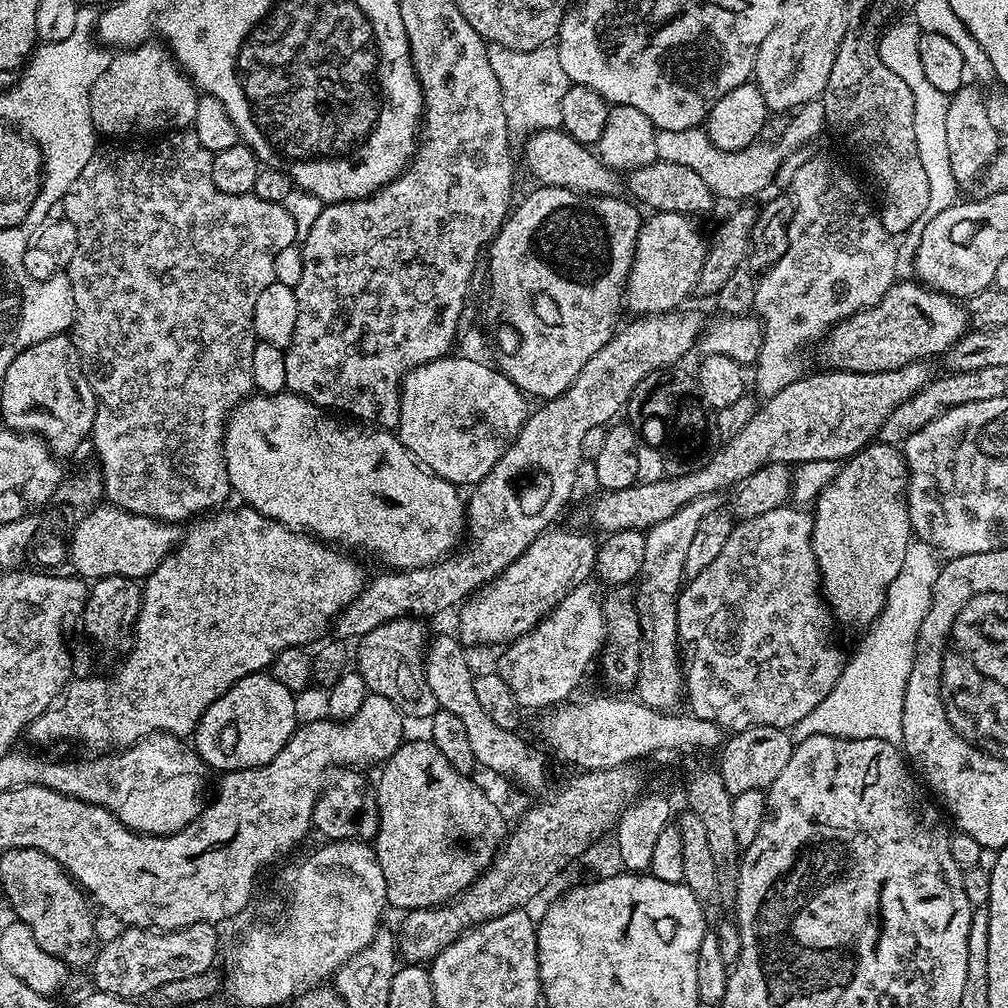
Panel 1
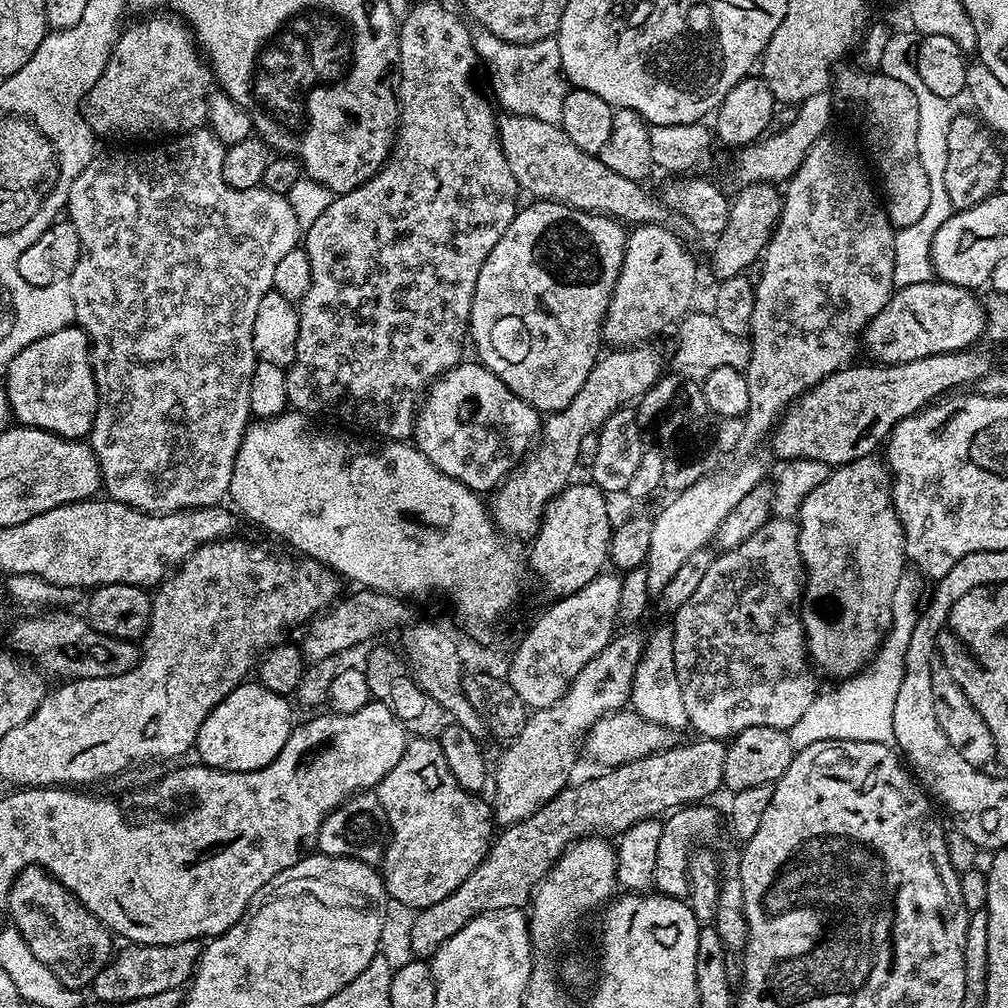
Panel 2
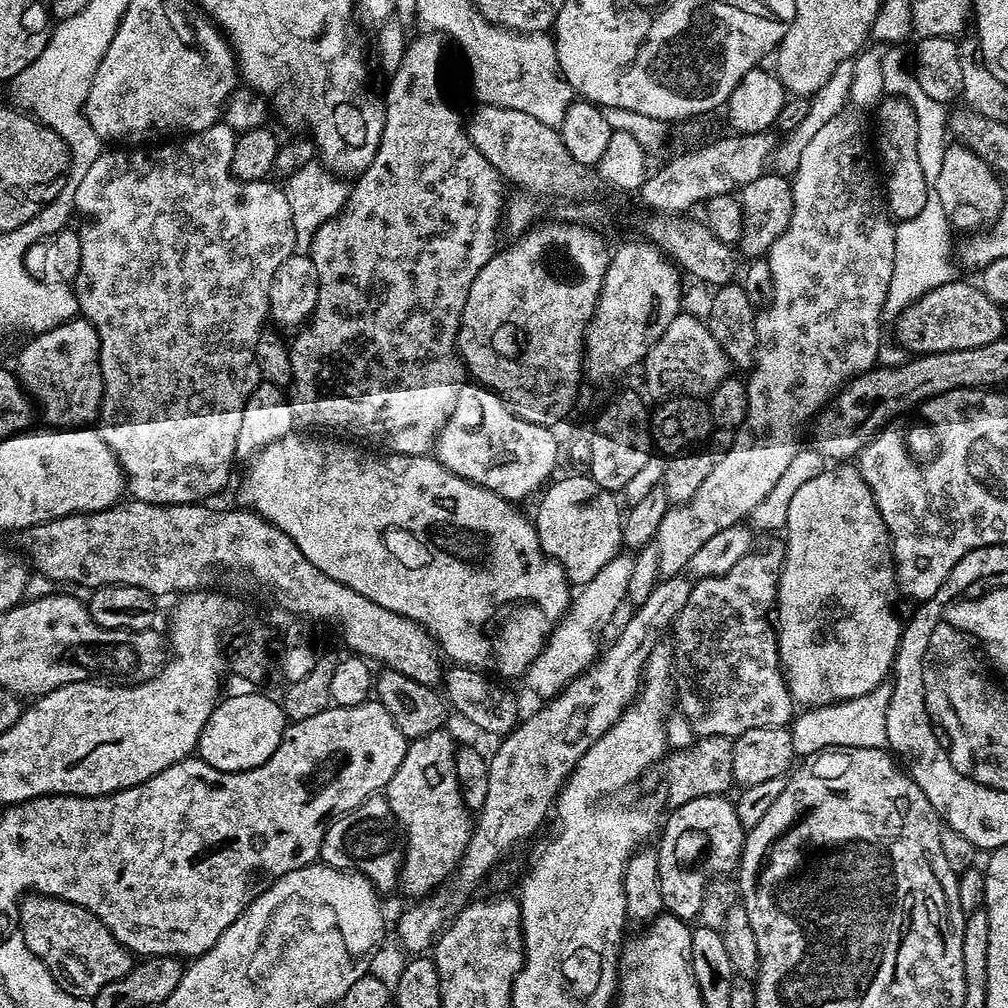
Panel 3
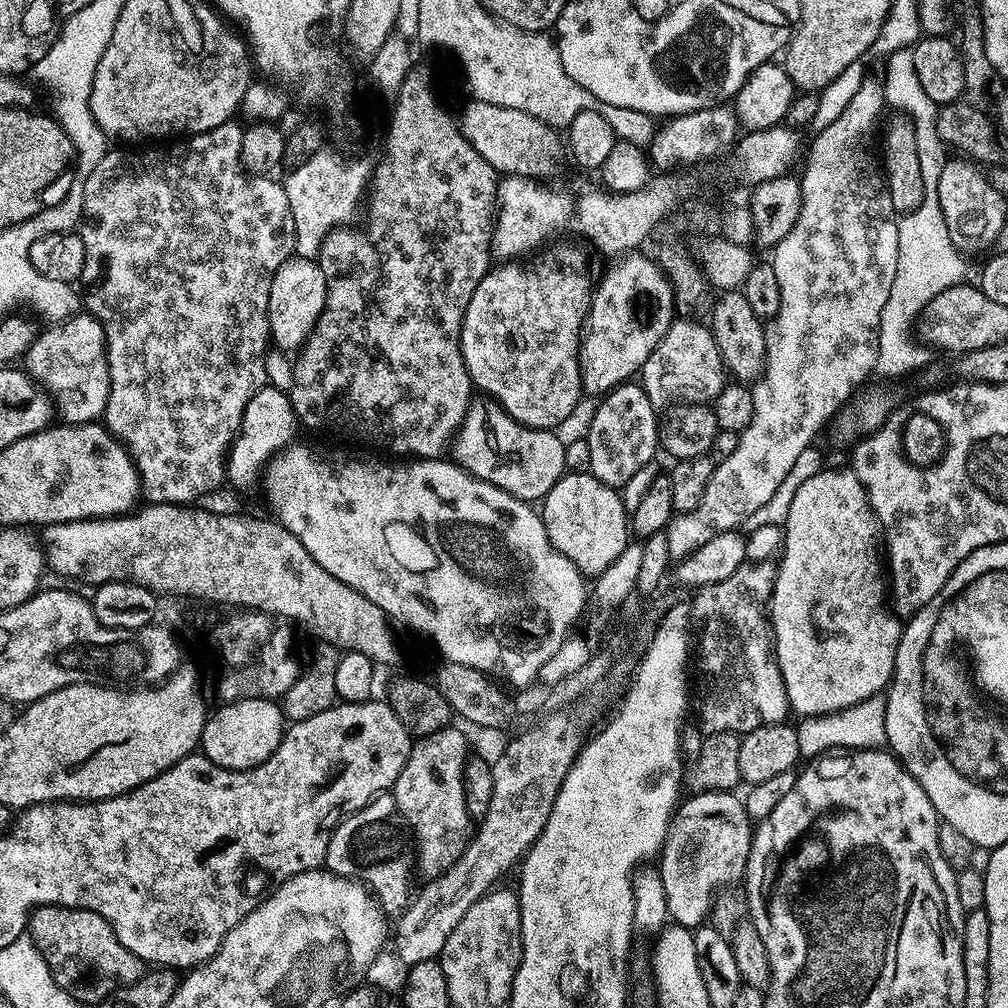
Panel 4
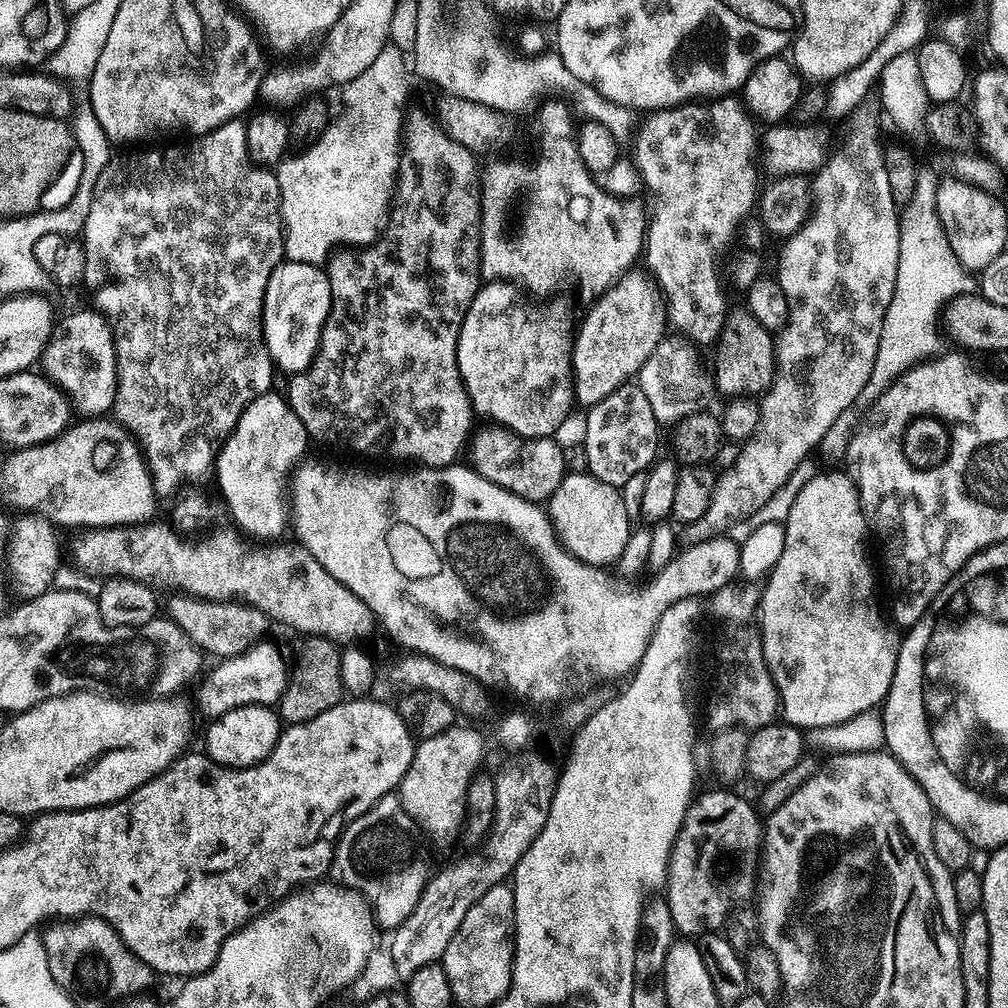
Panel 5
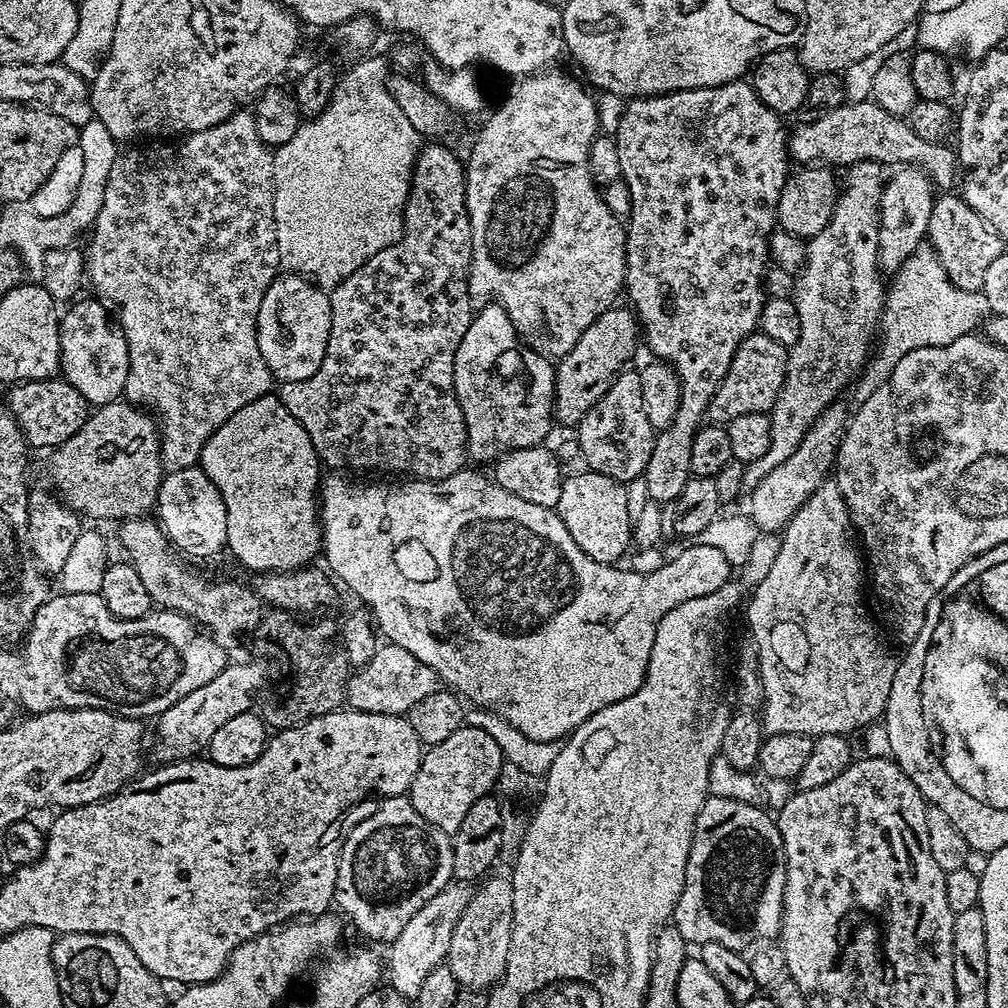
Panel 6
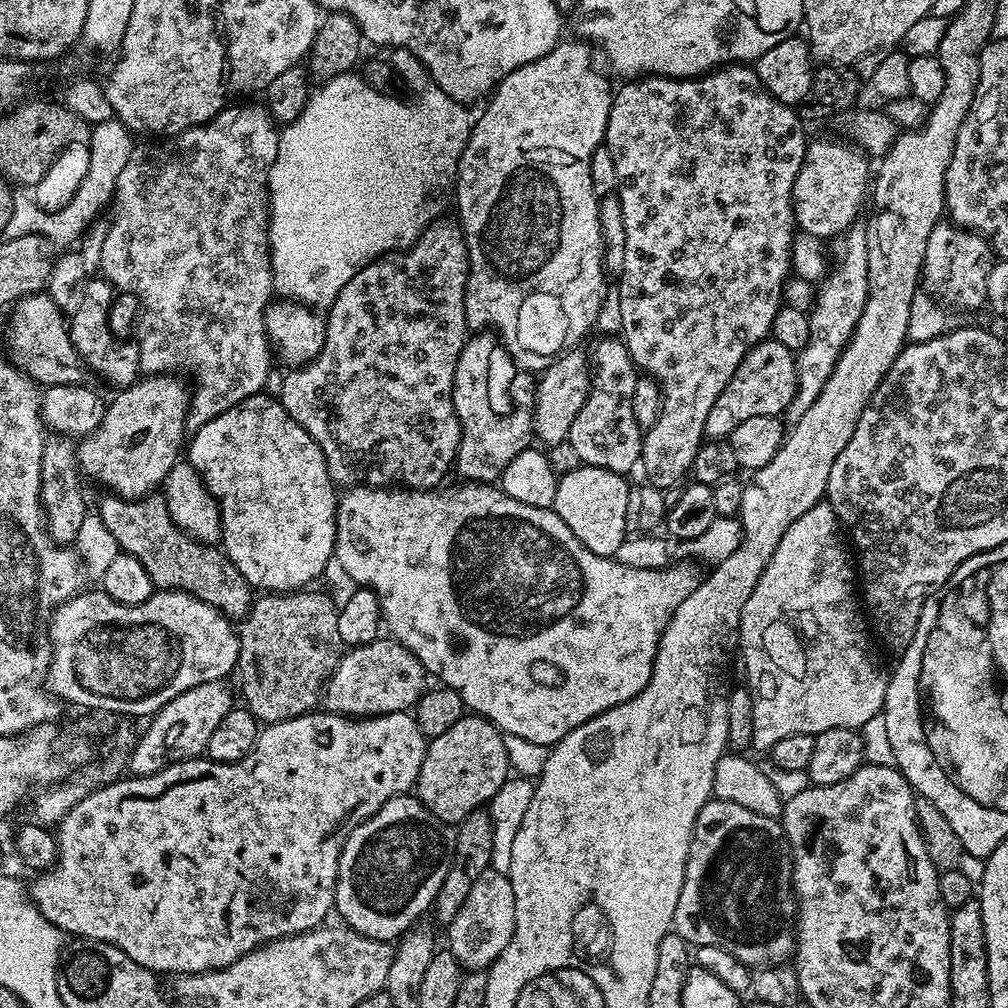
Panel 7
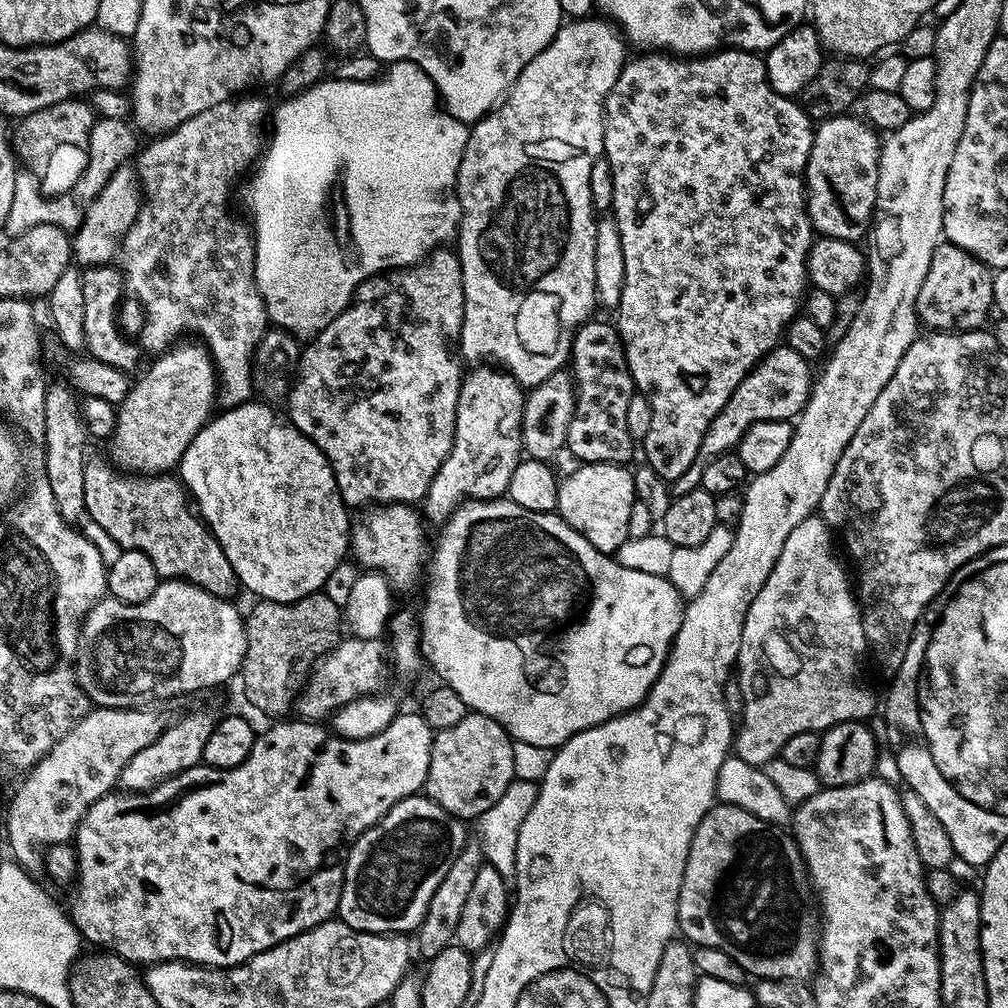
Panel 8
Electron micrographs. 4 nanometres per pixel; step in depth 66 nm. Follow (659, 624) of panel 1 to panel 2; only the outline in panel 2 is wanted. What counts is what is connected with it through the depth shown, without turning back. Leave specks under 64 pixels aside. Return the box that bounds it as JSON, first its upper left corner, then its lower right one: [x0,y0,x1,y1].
[629,456,765,731]

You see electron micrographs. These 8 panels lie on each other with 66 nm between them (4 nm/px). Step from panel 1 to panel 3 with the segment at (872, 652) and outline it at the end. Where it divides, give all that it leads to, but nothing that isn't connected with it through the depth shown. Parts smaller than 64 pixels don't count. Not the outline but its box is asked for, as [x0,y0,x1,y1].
[790,682,892,757]

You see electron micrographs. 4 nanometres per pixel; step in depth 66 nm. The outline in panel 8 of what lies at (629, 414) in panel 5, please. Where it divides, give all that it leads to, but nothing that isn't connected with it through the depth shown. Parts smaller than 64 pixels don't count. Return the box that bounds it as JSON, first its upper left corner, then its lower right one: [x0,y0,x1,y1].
[566,319,634,465]

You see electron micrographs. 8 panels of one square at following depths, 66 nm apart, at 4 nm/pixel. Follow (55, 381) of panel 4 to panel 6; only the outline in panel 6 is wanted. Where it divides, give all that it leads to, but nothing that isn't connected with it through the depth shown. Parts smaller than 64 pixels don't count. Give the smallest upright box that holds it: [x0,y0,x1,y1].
[60,298,128,405]

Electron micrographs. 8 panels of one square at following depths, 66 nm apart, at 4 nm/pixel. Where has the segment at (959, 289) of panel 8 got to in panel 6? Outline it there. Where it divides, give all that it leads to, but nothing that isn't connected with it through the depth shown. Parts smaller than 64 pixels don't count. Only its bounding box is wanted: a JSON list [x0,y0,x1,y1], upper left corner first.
[927,192,1006,292]

